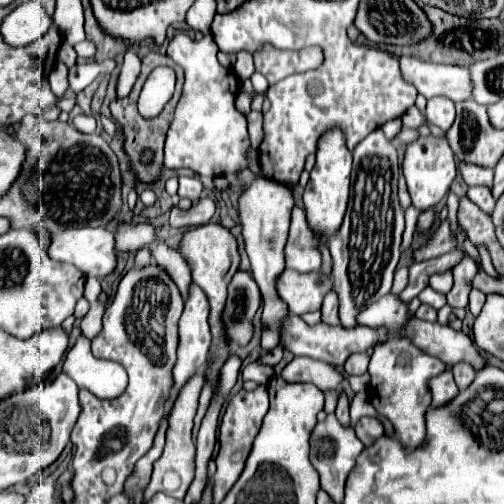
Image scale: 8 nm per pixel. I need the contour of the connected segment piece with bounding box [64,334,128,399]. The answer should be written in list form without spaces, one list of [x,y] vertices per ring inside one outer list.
[[[83,334],[68,349],[64,357],[64,371],[100,399],[114,399],[124,393],[128,385],[126,371],[120,363],[100,361],[90,353],[90,339]]]

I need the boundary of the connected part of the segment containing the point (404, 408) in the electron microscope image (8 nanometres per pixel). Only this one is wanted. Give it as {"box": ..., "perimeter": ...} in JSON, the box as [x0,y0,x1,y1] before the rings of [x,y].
{"box":[368,337,446,449],"perimeter":[[[392,337],[386,343],[374,347],[368,367],[368,373],[372,377],[370,381],[372,405],[382,417],[386,417],[394,425],[394,431],[398,433],[400,441],[412,449],[420,445],[420,441],[424,441],[424,413],[432,401],[428,381],[442,373],[444,369],[446,365],[440,359],[422,353],[408,339]]]}

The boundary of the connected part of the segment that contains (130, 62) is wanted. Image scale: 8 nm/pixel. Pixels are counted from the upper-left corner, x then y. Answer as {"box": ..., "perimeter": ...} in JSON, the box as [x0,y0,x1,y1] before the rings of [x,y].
{"box":[116,51,140,97],"perimeter":[[[132,51],[126,53],[126,67],[122,63],[120,75],[118,75],[118,85],[116,85],[116,97],[128,97],[138,75],[140,75],[140,57]]]}

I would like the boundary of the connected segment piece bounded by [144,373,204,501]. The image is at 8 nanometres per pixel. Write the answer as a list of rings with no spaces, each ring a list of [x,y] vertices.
[[[198,375],[192,377],[184,389],[180,391],[180,397],[176,399],[176,405],[172,407],[172,413],[168,417],[168,431],[166,431],[166,447],[164,447],[164,453],[162,457],[154,463],[154,471],[152,471],[152,479],[146,487],[146,501],[148,497],[152,497],[152,493],[166,493],[168,497],[174,497],[174,499],[184,499],[186,491],[188,491],[188,485],[192,483],[192,477],[194,477],[194,453],[196,453],[196,445],[192,441],[192,419],[194,419],[194,413],[196,413],[196,405],[198,405],[198,395],[200,395],[200,389],[204,385],[204,375]]]

